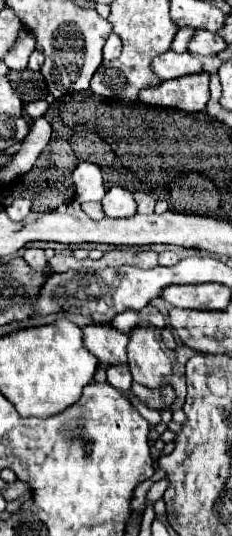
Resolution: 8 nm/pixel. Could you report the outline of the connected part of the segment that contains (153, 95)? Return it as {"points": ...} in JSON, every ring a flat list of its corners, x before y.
{"points":[[202,72,200,76,184,76,182,80,162,82,160,86,148,88,138,96,138,100,144,104,176,108,182,112,204,110,208,98,208,72]]}

